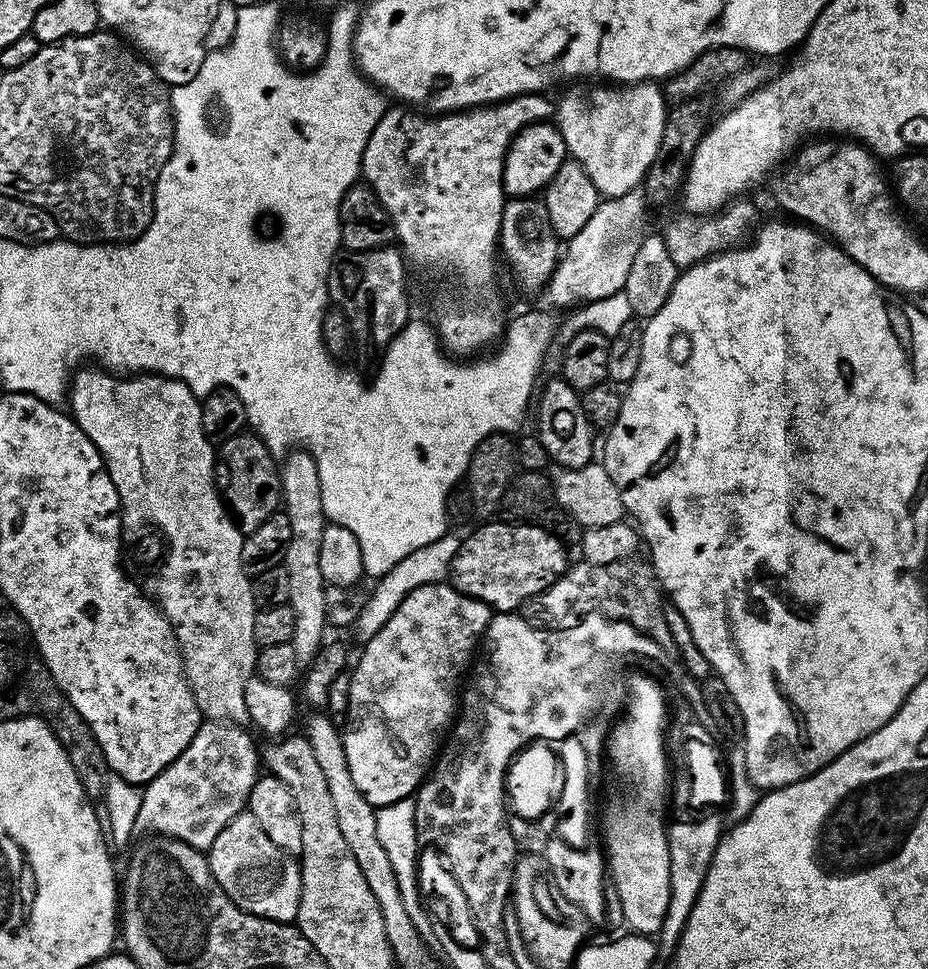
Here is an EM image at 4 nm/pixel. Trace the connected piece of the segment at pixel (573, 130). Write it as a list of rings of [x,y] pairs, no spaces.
[[[600,82],[597,88],[572,86],[554,108],[554,123],[568,147],[568,155],[590,174],[601,197],[626,194],[643,185],[644,176],[658,154],[669,109],[666,97],[655,83],[613,86]]]

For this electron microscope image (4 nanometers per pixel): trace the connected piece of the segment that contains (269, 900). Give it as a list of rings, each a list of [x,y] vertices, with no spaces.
[[[248,810],[240,812],[214,838],[206,852],[208,865],[222,890],[243,912],[293,923],[300,905],[300,866],[266,836]]]

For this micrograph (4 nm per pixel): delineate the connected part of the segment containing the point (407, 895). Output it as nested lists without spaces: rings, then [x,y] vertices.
[[[413,797],[399,800],[388,807],[382,807],[376,811],[376,823],[378,840],[382,848],[386,850],[386,856],[390,861],[391,869],[394,870],[395,881],[398,882],[399,893],[406,914],[418,930],[419,937],[428,949],[433,952],[439,951],[440,938],[434,930],[432,920],[424,906],[425,901],[418,887],[417,861],[420,852],[420,835],[416,831],[416,801]]]

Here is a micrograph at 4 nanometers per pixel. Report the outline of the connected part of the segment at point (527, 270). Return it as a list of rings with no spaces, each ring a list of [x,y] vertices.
[[[530,196],[505,199],[498,248],[502,254],[504,251],[522,291],[536,294],[545,287],[562,255],[562,244],[550,226],[543,199]]]

